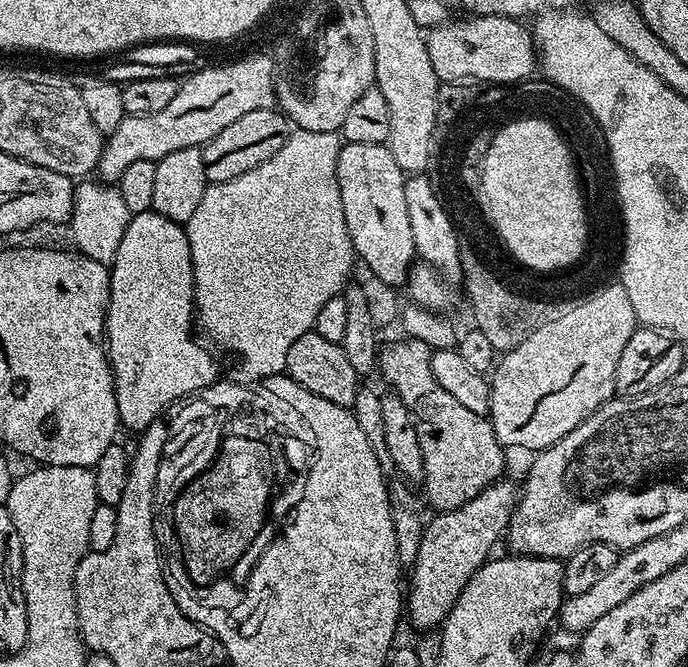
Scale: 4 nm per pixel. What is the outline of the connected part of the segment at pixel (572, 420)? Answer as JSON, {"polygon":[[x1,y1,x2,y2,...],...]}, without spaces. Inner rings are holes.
{"polygon":[[610,287,601,290,600,296,578,306,576,312,567,312,555,322,546,322,546,327,539,328,536,336,531,336,527,342,518,342,505,351,490,373,488,416,498,442,508,450,548,448,558,442,558,438,570,434,574,426,590,418,590,414,594,414,605,402,613,399,616,390,614,370,618,370,618,357,637,327,634,306,630,306,630,294,626,294,626,290,620,287]]}

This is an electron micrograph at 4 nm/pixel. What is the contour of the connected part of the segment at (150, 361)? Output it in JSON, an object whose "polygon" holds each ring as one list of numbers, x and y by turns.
{"polygon":[[154,211,137,212,132,217,132,221,126,226,126,234,122,234,122,243,118,245,118,254,113,258,110,265,110,283,108,285,108,315,104,317,104,335,106,337,106,351,108,353,108,363,112,370,112,381,116,391,116,401,118,402,118,414,120,423,133,434,139,434,150,426,150,422,166,410,171,404,184,396,192,396,201,392,204,388,218,380,216,374,216,360,192,337,194,332,194,301,192,298,192,287,194,287,194,270,192,269,192,259,190,258,190,242,188,234,183,224,176,224,170,218]]}

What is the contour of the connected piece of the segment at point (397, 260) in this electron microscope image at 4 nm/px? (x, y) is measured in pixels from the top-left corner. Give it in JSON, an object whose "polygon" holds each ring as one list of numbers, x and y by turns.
{"polygon":[[345,143,338,154,338,190,342,194,342,214,346,214,346,230,350,234,353,253,359,263,370,266,382,282,400,286,408,279,408,273,417,259,414,246,414,234,410,231,410,218,406,211,406,190,404,181,406,173,394,162,394,154,390,154,387,144]]}

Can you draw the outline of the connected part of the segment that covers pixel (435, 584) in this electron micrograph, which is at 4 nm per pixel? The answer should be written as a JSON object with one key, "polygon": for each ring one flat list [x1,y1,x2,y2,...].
{"polygon":[[501,478,486,486,478,498,470,498,464,506,458,506,458,510,436,512,433,520,425,523,418,558,410,566,412,577,406,580,406,620,414,627,436,630,443,625,466,582,493,555,492,547,507,531,517,499,517,485]]}

